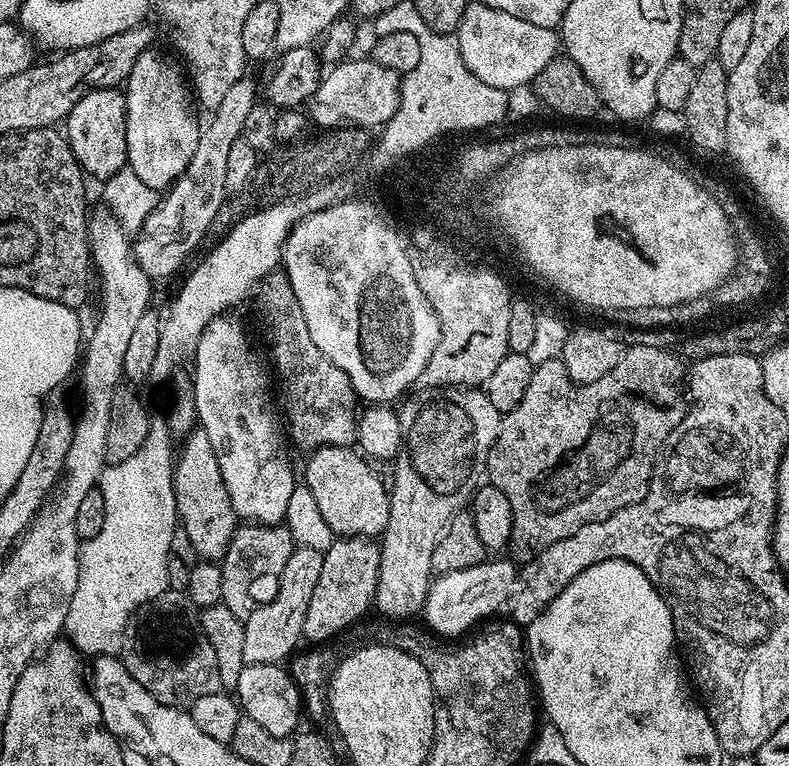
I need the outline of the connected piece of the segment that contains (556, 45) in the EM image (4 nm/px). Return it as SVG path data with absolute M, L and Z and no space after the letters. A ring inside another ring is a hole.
M470 2L462 14L462 22L455 31L462 61L470 73L477 75L479 81L488 86L511 90L531 85L543 68L561 51L562 41L556 28L534 26L514 14Z

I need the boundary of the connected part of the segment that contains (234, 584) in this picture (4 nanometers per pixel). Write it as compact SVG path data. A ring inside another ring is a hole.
M249 524L237 527L230 546L220 564L222 570L222 603L240 620L245 621L252 613L252 587L267 576L279 577L280 571L290 562L293 550L292 535L280 524Z

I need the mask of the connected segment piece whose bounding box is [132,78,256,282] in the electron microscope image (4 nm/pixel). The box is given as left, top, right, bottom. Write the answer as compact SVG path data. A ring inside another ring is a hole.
M251 78L239 80L234 82L234 86L230 86L226 98L222 98L220 105L211 113L212 121L201 131L198 146L194 149L194 158L190 158L190 166L186 166L186 170L172 183L166 194L159 197L157 205L145 218L139 232L135 233L132 255L135 256L138 266L142 266L144 273L153 281L159 282L163 276L174 275L183 266L188 255L199 249L202 238L210 230L210 222L214 222L214 214L218 214L224 201L229 199L230 193L226 186L226 161L229 159L230 146L245 135L244 127L252 116L252 107L255 104L256 84Z

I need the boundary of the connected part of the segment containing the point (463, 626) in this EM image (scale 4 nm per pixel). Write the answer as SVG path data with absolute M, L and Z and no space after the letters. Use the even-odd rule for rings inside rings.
M492 558L466 570L439 573L426 594L422 613L423 623L439 637L460 638L481 622L495 617L495 612L499 608L501 611L507 605L512 590L518 583L517 565L511 559L500 559L504 558Z

